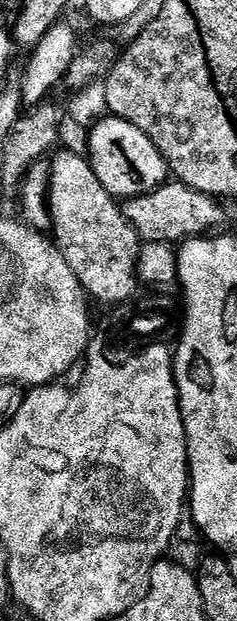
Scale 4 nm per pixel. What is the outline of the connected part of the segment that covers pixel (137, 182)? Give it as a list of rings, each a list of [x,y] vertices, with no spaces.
[[[107,114],[89,128],[89,136],[88,158],[92,169],[96,177],[100,177],[100,185],[104,185],[104,189],[108,189],[108,193],[115,199],[135,199],[137,195],[147,195],[167,182],[168,164],[165,157],[160,149],[156,149],[156,145],[152,145],[148,136],[136,129],[136,125]]]

